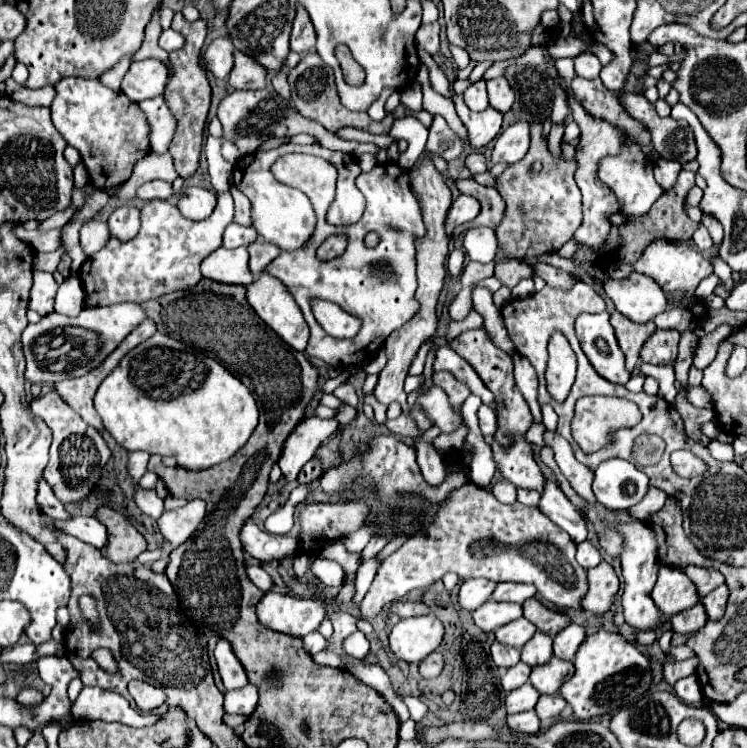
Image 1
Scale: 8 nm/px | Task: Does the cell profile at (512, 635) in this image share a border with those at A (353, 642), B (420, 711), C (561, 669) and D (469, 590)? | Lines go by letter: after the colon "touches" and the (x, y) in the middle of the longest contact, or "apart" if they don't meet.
A: apart
B: apart
C: apart
D: apart

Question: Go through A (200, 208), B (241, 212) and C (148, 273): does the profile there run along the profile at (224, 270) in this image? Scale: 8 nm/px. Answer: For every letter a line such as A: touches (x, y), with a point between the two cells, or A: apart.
A: apart
B: apart
C: touches (204, 259)

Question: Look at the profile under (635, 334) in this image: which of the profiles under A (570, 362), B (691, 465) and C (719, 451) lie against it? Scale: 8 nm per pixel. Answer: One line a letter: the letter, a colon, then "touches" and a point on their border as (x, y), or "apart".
A: apart
B: apart
C: apart

